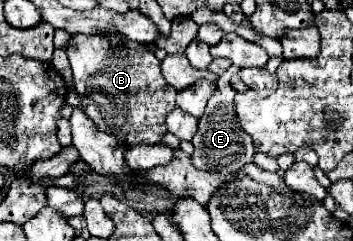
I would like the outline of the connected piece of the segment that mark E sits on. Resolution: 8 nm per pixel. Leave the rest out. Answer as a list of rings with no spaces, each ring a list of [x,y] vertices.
[[[231,65],[217,80],[217,88],[213,92],[213,96],[207,102],[205,114],[199,118],[199,130],[193,136],[193,164],[201,170],[215,170],[215,166],[219,164],[219,172],[223,174],[233,174],[243,170],[245,164],[253,162],[255,156],[255,144],[251,140],[251,136],[247,136],[247,132],[243,132],[243,128],[239,128],[239,118],[235,116],[235,90],[231,88],[230,80],[234,73],[238,73],[239,67]]]

